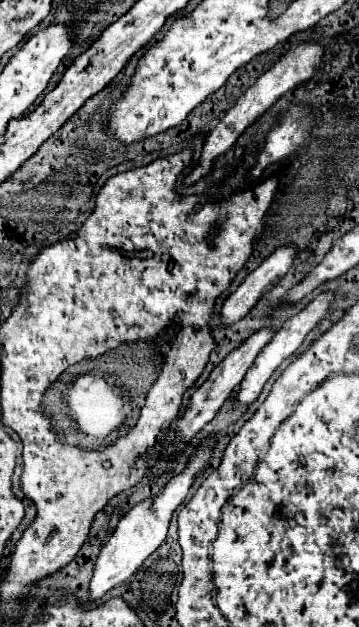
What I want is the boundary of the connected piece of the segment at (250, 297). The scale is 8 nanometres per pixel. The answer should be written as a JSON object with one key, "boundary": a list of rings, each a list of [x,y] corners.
{"boundary":[[[281,247],[277,249],[273,255],[269,255],[255,271],[251,271],[245,281],[237,287],[237,291],[233,291],[223,307],[221,307],[221,319],[219,325],[221,327],[229,327],[233,323],[237,323],[239,319],[243,319],[253,305],[275,287],[275,283],[289,271],[289,267],[293,265],[295,259],[295,249],[293,247]]]}

